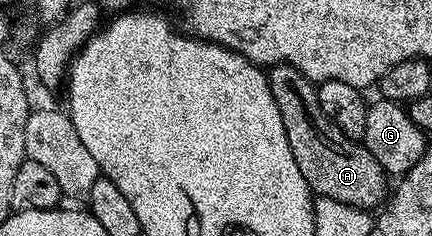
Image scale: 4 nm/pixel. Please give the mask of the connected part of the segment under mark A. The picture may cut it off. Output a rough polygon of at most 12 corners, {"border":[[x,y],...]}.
{"border":[[266,74],[313,196],[366,212],[390,195],[363,142],[322,113],[317,84]]}

